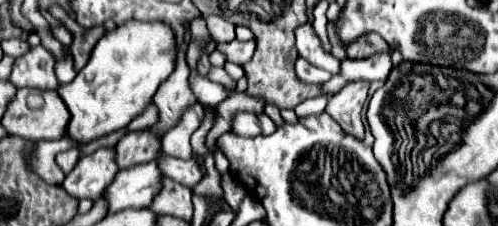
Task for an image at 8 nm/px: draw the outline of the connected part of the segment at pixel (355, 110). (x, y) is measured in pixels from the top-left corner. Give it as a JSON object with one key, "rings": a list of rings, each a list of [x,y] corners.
{"rings":[[[355,81],[345,85],[339,93],[329,97],[325,113],[329,113],[345,133],[363,139],[365,137],[365,127],[361,121],[361,111],[367,101],[367,91],[369,83],[367,81]]]}

